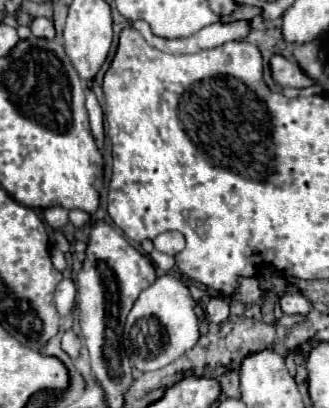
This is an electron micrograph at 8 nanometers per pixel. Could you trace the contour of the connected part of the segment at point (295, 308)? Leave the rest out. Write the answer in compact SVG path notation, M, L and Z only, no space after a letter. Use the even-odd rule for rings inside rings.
M299 292L281 296L279 306L281 306L283 314L307 314L309 312L309 304L307 304L307 300Z

